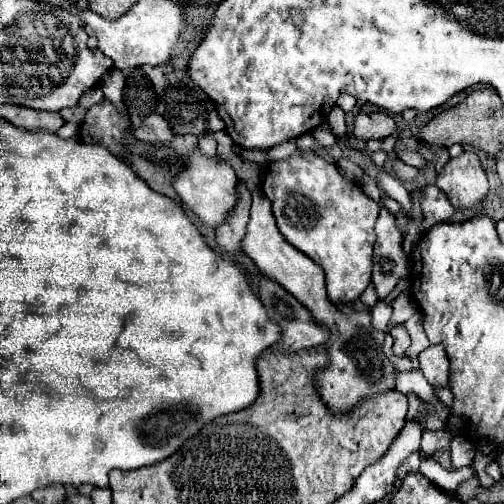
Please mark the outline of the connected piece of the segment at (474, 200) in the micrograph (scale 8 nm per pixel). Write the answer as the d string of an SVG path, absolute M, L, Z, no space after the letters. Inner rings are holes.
M470 150L448 160L438 174L436 186L448 196L450 204L460 210L474 208L490 192L486 172L482 170L478 156Z

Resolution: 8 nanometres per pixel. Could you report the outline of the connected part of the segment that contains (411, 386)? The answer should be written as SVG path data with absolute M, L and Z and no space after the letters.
M414 368L412 372L396 372L396 376L398 376L398 380L396 380L398 392L416 394L420 400L426 400L426 402L436 400L432 386L428 384L428 380L424 378L424 374L418 368Z

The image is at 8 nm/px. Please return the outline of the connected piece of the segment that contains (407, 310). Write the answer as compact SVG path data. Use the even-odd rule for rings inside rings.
M400 294L394 302L392 302L392 308L394 308L394 312L392 312L392 316L388 323L388 330L392 326L396 326L398 324L403 324L406 322L413 314L416 314L416 304L410 300L411 297L409 294Z

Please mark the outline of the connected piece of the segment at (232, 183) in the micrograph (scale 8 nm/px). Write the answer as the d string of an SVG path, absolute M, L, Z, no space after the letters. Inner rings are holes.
M196 150L196 154L192 154L192 158L188 158L188 166L174 178L174 190L178 192L182 204L192 210L202 224L216 228L220 226L228 214L232 212L232 208L238 202L238 178L234 174L234 170L224 162L224 160L212 160L206 158L200 150Z

